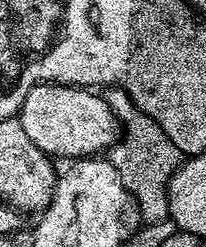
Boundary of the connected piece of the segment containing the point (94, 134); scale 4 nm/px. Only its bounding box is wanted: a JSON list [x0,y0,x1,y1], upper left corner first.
[16,84,120,158]

